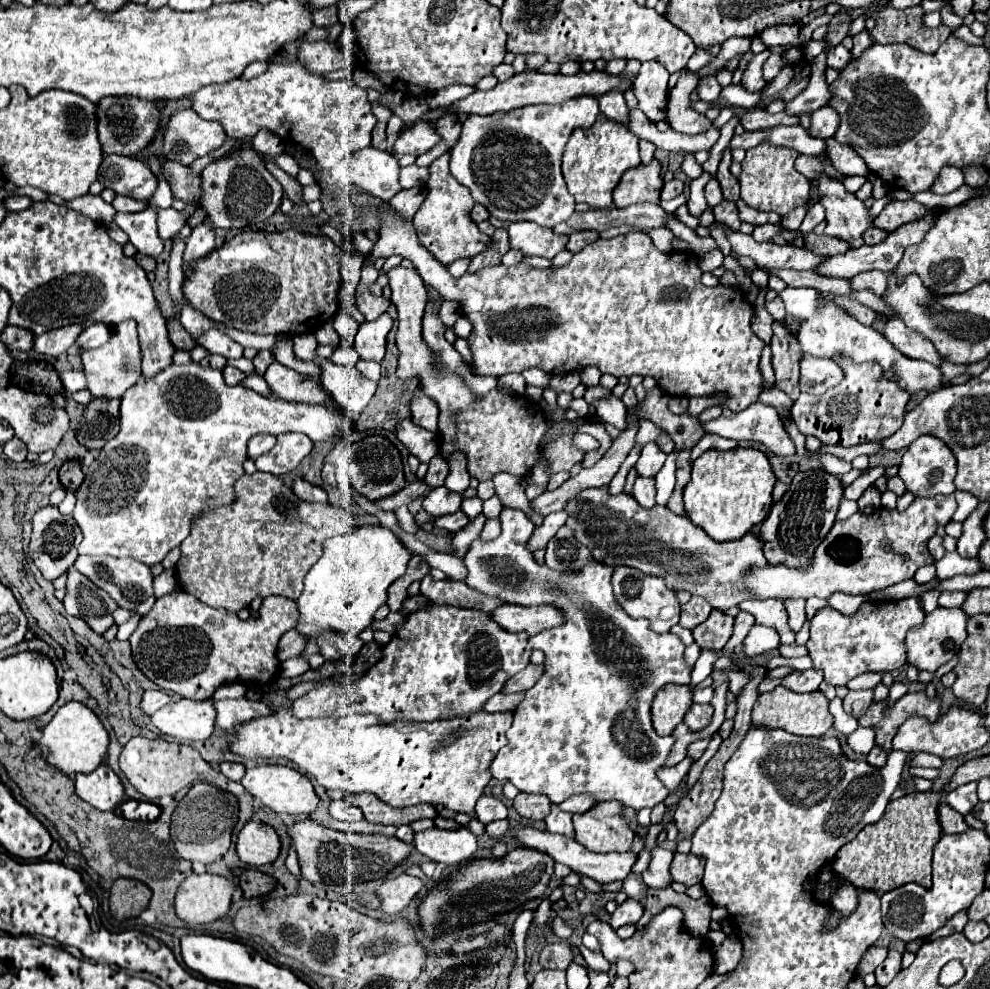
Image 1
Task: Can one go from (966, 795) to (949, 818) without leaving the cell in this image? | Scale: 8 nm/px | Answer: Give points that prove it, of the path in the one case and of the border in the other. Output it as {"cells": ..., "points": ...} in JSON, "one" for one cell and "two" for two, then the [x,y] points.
{"cells":"two","points":[[945,798],[945,800],[948,802],[948,805],[950,805],[951,808],[956,809],[958,813],[961,813],[965,816]]}

